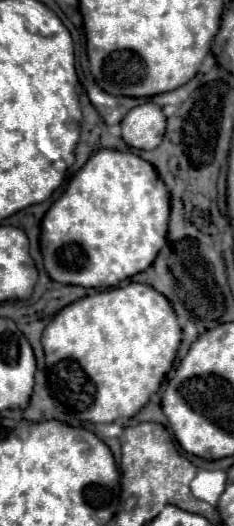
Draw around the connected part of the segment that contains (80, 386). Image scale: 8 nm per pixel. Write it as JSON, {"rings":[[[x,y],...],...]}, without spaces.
{"rings":[[[127,284],[98,290],[55,314],[43,332],[47,386],[57,408],[79,422],[107,424],[119,418],[133,418],[159,390],[173,368],[182,339],[182,328],[169,300],[147,284]]]}

